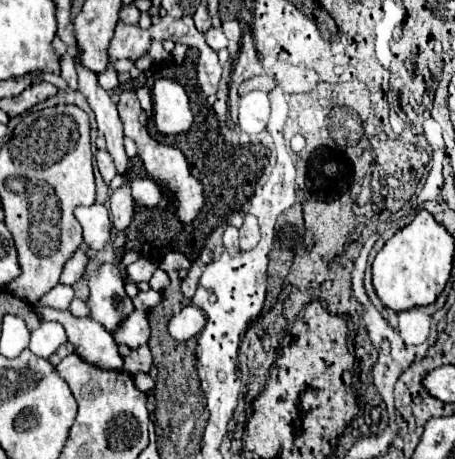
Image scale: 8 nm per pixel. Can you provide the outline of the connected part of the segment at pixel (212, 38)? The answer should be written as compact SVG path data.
M211 26L203 36L205 36L207 44L209 44L213 50L227 48L227 38L223 36L223 32L219 32L219 28L213 28L213 26Z

